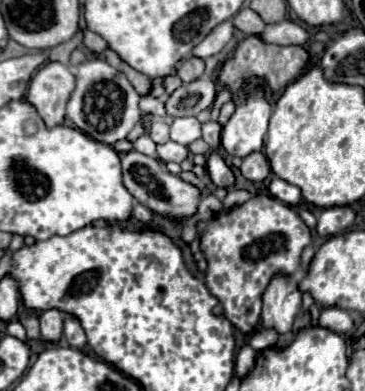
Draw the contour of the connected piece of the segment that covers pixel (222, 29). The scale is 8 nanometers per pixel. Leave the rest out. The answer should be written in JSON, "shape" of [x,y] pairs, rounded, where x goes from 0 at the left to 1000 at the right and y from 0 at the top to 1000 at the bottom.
{"shape":[[[611,54],[611,59],[600,59],[600,64],[529,125],[529,141],[567,151],[567,146],[600,136],[600,130],[627,110],[627,100],[638,95],[638,79],[644,79],[638,54]]]}

